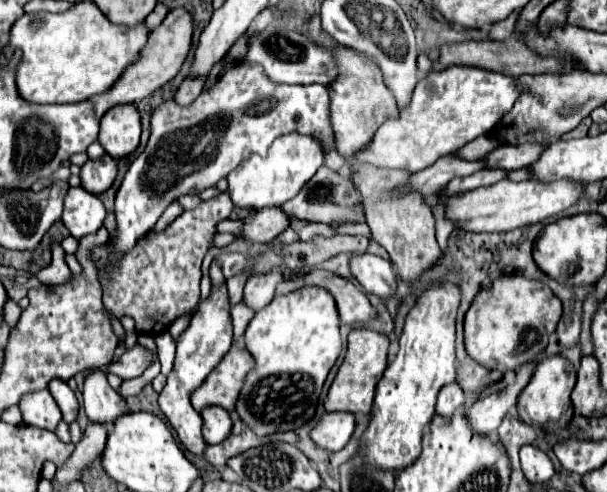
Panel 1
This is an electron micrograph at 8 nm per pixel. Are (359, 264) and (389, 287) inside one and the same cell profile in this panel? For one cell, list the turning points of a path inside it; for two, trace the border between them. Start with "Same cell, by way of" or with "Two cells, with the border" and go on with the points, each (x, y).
Same cell, by way of (388, 288)

